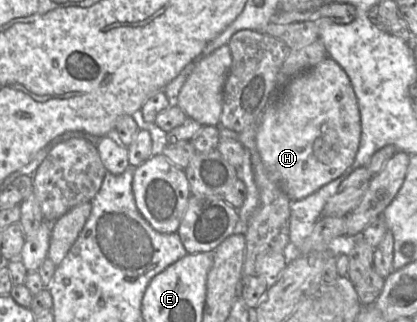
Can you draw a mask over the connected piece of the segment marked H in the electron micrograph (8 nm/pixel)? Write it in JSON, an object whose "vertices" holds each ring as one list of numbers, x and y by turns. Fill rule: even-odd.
{"vertices":[[327,56,325,59,306,72,297,75,280,89,276,88,276,91,273,92,271,99,268,101,260,116,256,134,257,149,260,153,263,163,265,164,272,178,280,185,282,190,286,193,291,201,303,199,317,191,322,186,340,177,353,164,359,148,360,139,360,111,353,86,344,69,330,56]]}

